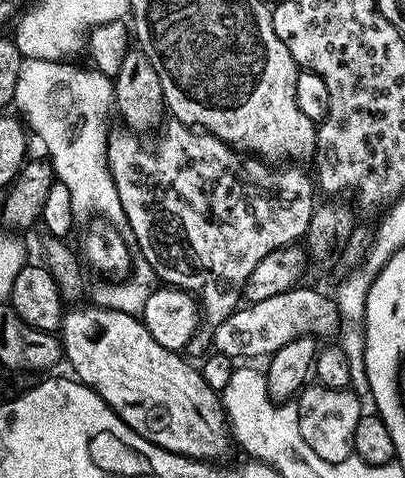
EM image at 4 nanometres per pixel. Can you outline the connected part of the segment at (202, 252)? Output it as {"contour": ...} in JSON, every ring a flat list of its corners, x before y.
{"contour":[[176,119,170,123,155,156,139,145,138,135,112,135,107,142,107,165,117,186,117,198,121,198,127,228,135,235,138,255,146,258,164,285,182,288,198,298,202,319,204,316,208,325,216,326,240,307,249,274,265,254,306,237,311,209,317,203,316,197,311,197,313,180,295,166,288,167,288,172,274,172,274,167,255,158,244,158,215,136]]}

